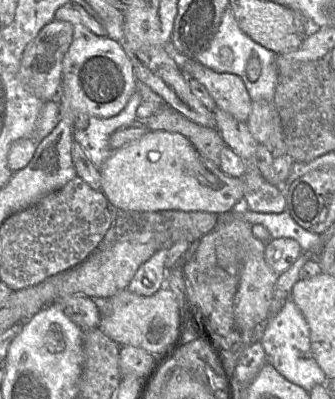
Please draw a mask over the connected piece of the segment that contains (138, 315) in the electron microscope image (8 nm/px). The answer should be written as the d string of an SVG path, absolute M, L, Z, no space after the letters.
M162 287L152 296L141 296L124 289L111 299L112 312L102 316L98 328L120 347L142 348L157 357L172 344L177 334L180 305L170 289Z

